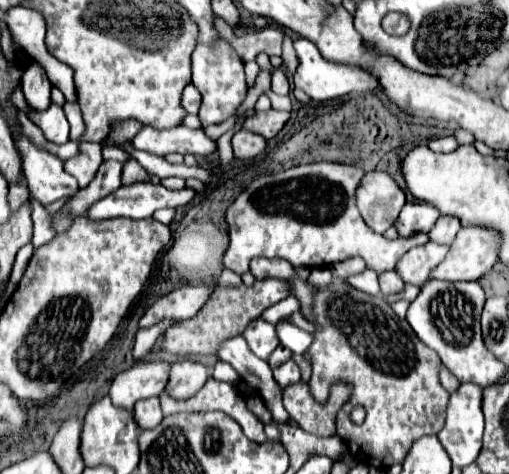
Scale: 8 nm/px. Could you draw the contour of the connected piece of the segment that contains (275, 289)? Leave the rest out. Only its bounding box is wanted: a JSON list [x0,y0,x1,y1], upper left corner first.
[164,278,292,356]

